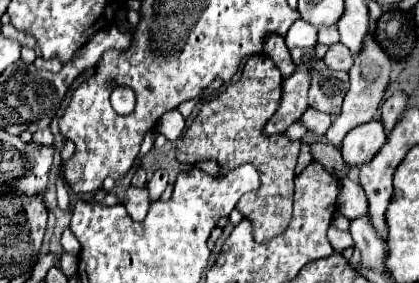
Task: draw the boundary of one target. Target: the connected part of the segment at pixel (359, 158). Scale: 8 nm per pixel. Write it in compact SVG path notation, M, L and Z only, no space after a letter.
M371 120L365 122L357 128L353 128L341 144L341 152L343 152L343 160L347 166L361 166L365 162L369 162L385 144L387 134L383 130L381 120Z

